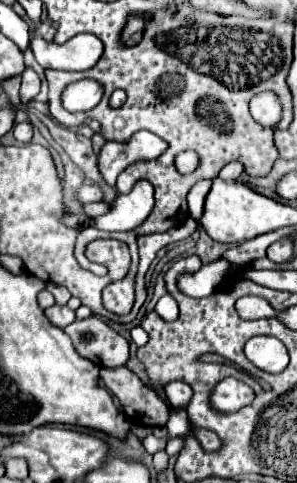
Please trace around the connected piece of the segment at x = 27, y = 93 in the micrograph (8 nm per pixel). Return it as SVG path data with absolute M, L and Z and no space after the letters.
M26 68L22 74L22 88L20 88L20 96L24 102L30 102L40 90L40 78L36 78L36 72L32 68Z

